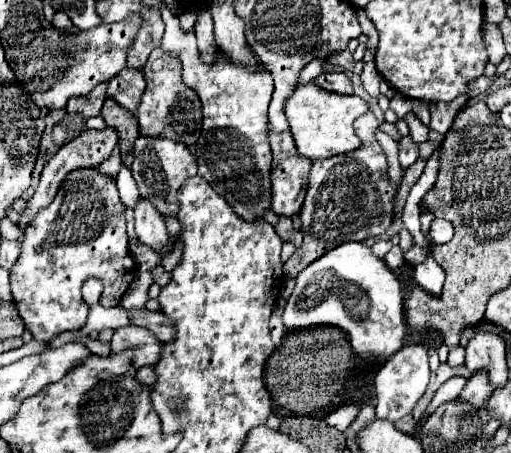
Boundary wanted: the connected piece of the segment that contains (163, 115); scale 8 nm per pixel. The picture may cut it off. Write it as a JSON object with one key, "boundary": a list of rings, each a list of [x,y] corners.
{"boundary":[[[155,48],[143,68],[143,74],[147,80],[147,88],[137,110],[139,134],[153,136],[153,138],[171,138],[187,146],[195,144],[203,126],[201,102],[195,96],[195,92],[183,84],[179,58],[175,54],[163,52],[161,48]]]}

